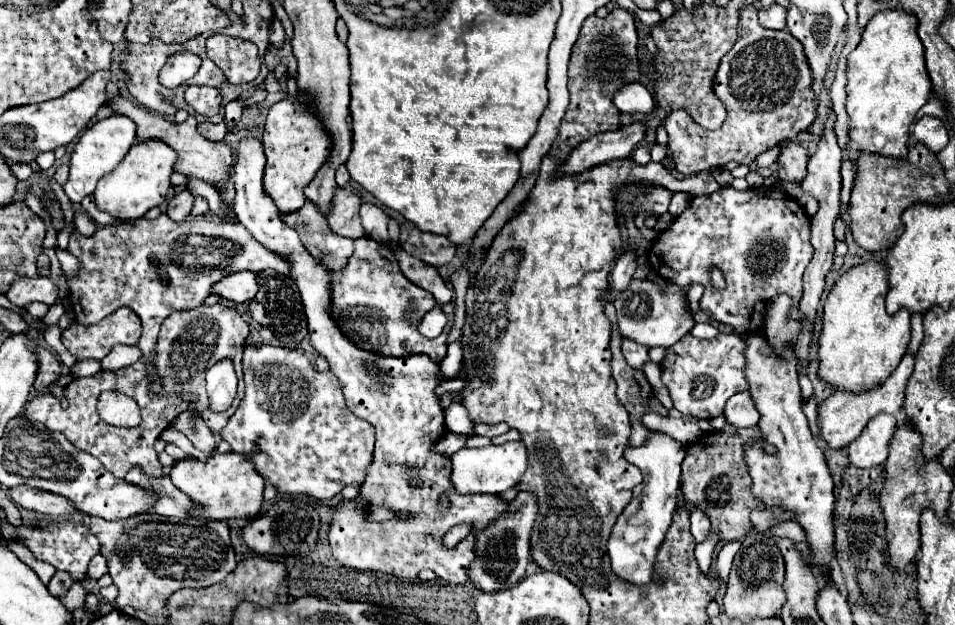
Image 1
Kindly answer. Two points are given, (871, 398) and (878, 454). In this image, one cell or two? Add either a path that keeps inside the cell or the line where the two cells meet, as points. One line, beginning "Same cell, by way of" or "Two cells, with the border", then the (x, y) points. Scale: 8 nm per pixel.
Two cells, with the border (847, 448), (852, 441), (855, 441), (860, 436), (864, 427), (873, 418), (876, 418), (876, 415), (895, 415)

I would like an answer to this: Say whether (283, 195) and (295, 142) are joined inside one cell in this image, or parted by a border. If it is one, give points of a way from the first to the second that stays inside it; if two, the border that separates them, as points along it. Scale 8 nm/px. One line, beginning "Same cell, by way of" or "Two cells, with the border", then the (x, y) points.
Same cell, by way of (284, 144)

